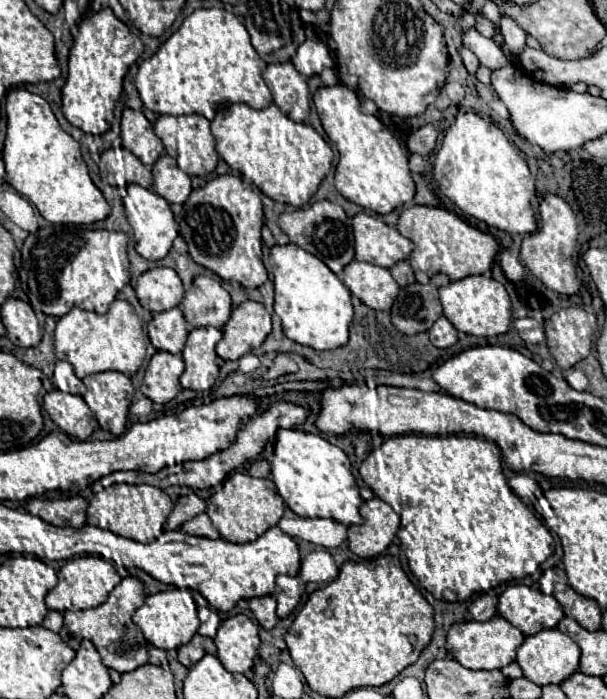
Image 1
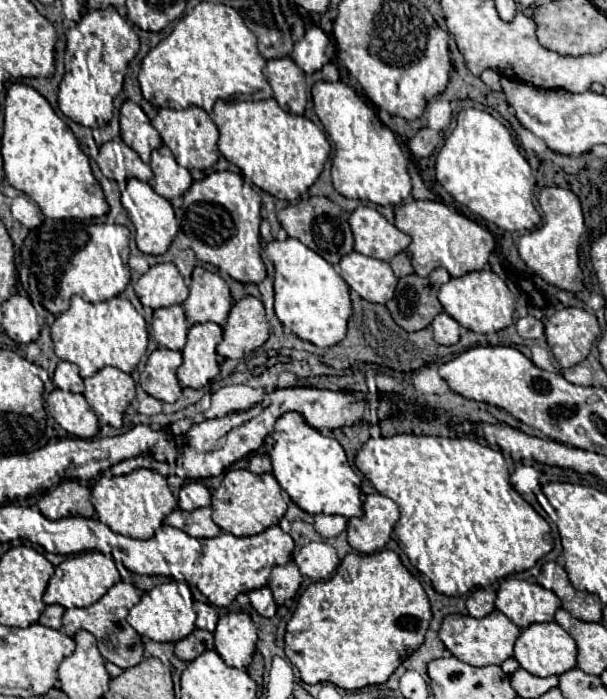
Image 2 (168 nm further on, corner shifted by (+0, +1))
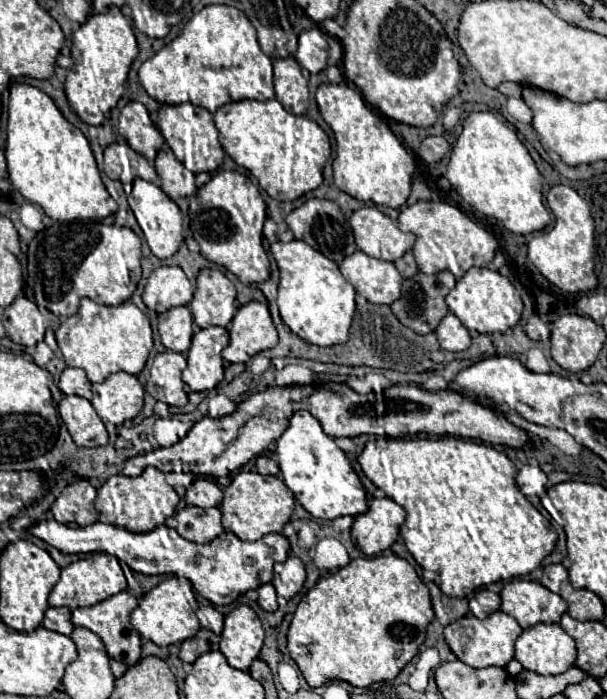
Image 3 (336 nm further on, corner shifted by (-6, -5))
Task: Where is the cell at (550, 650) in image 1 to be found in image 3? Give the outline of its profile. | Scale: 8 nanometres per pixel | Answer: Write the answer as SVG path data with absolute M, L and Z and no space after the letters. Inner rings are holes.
M535 624L517 638L515 658L535 674L563 674L575 664L575 640L559 624Z

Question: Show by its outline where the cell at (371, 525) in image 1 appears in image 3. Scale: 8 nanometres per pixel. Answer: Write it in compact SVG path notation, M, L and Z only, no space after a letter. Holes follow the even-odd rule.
M373 498L369 510L355 518L351 536L363 554L375 556L393 546L403 522L405 510L399 504L391 498Z

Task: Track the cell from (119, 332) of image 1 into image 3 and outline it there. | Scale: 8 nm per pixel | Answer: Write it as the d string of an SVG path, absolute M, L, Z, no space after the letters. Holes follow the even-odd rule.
M83 298L77 314L65 318L55 332L57 344L67 366L77 366L87 372L91 382L103 382L113 372L139 374L145 368L153 348L153 332L149 318L131 302L119 306L101 306Z

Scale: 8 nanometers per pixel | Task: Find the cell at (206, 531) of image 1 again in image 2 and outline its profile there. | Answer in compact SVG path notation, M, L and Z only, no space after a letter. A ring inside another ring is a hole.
M175 508L167 516L167 522L193 538L215 538L221 534L221 528L211 518L211 508L197 508L191 512Z

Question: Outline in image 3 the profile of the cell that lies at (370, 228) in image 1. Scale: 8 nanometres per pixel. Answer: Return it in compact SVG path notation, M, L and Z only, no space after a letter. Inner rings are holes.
M363 206L349 220L357 248L367 256L395 262L415 244L413 234L405 234L375 206Z

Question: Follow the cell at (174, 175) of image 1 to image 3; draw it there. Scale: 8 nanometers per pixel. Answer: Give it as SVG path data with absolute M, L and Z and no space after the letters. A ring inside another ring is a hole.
M163 146L155 160L155 170L159 177L161 190L171 198L177 200L181 196L195 194L195 174L187 170L171 152L169 146Z

